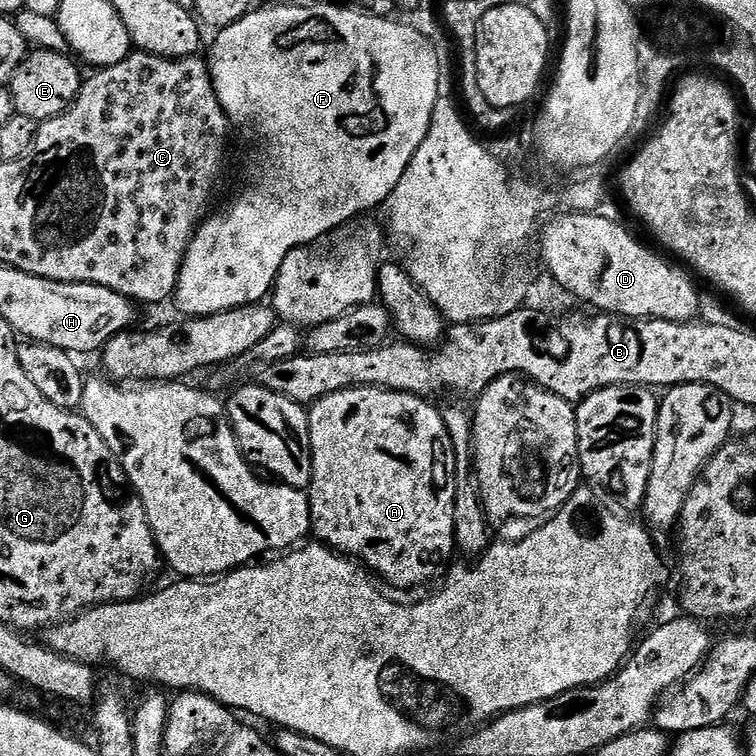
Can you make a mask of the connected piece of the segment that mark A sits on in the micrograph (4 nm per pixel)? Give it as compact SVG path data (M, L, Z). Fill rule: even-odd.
M347 388L341 392L330 394L326 398L322 398L317 404L311 405L307 409L308 414L308 429L310 430L310 450L312 451L312 483L306 489L308 505L310 506L310 514L312 515L312 530L311 535L315 537L319 543L326 548L333 548L349 558L355 558L359 563L363 564L369 572L375 574L385 585L393 584L396 588L420 588L423 584L428 584L436 575L445 571L446 565L453 559L456 552L456 539L454 538L454 490L456 489L456 459L454 458L454 446L450 442L450 434L444 425L444 418L441 409L435 408L434 405L423 396L415 396L409 392L391 392L385 388Z

